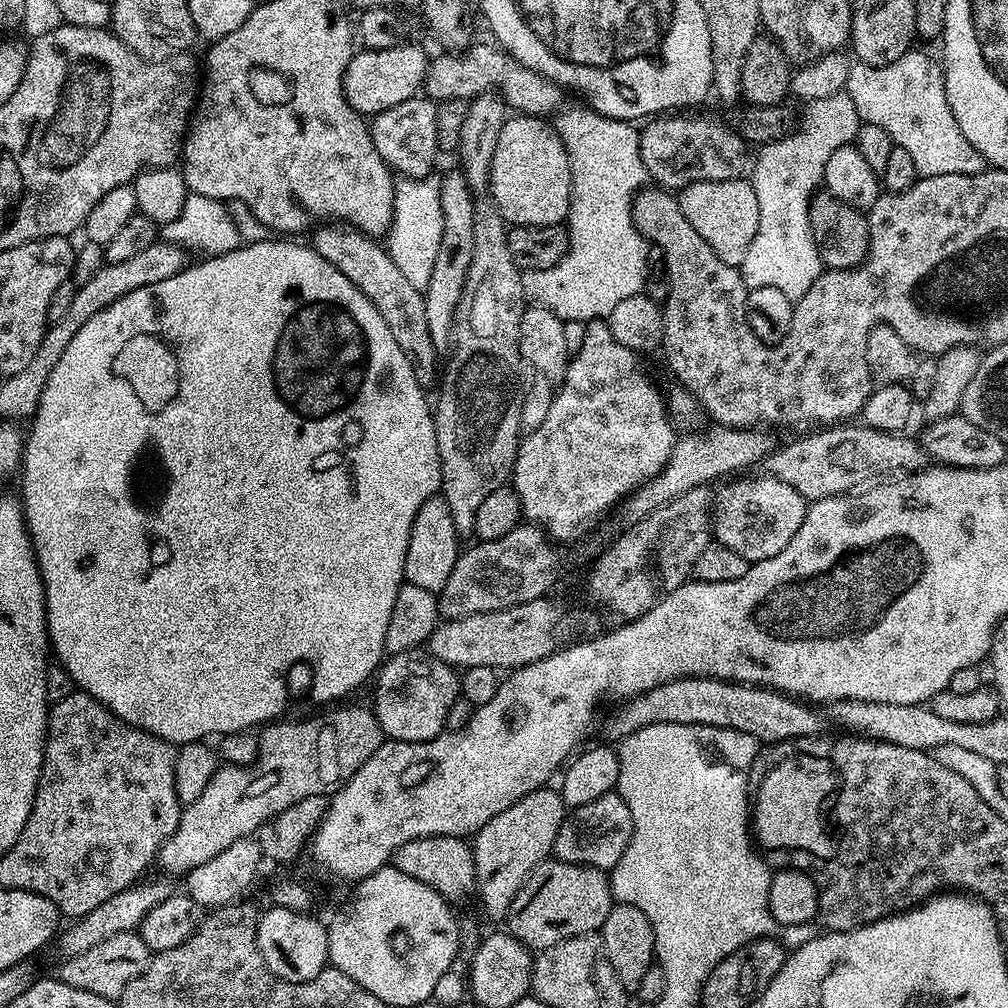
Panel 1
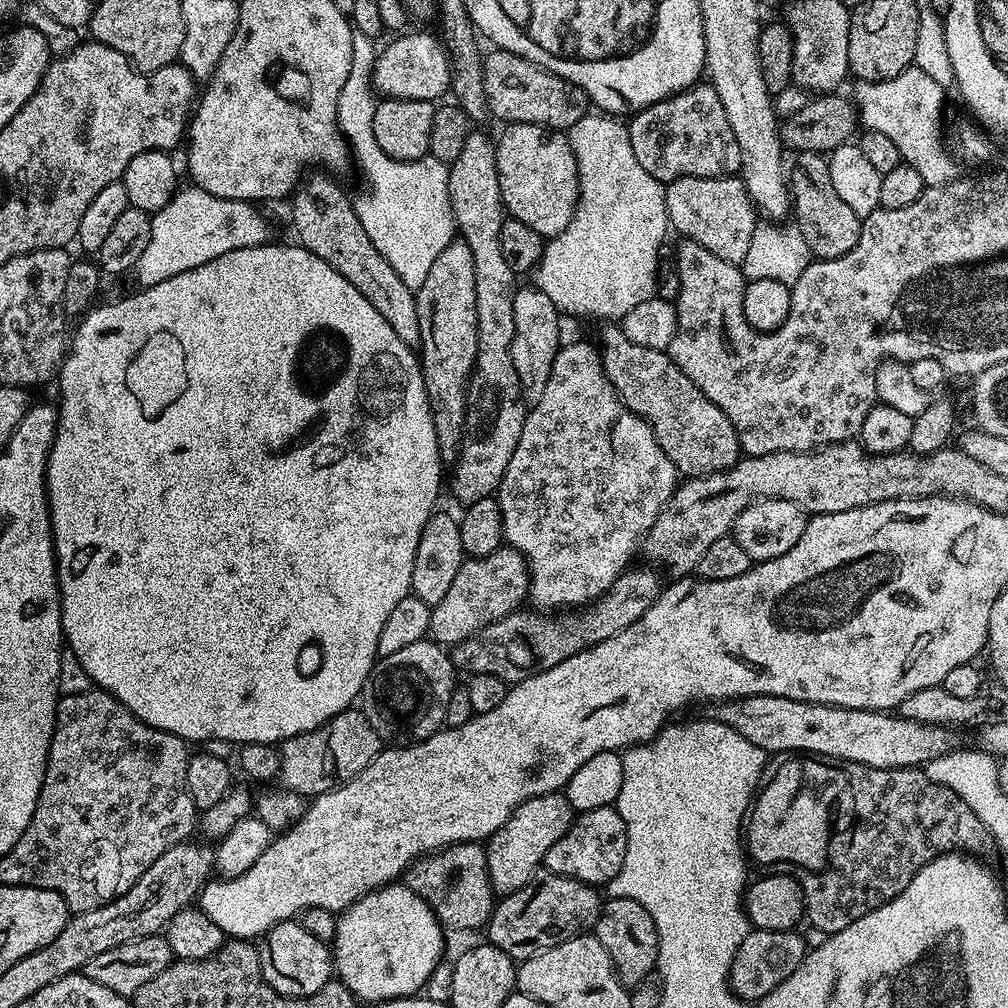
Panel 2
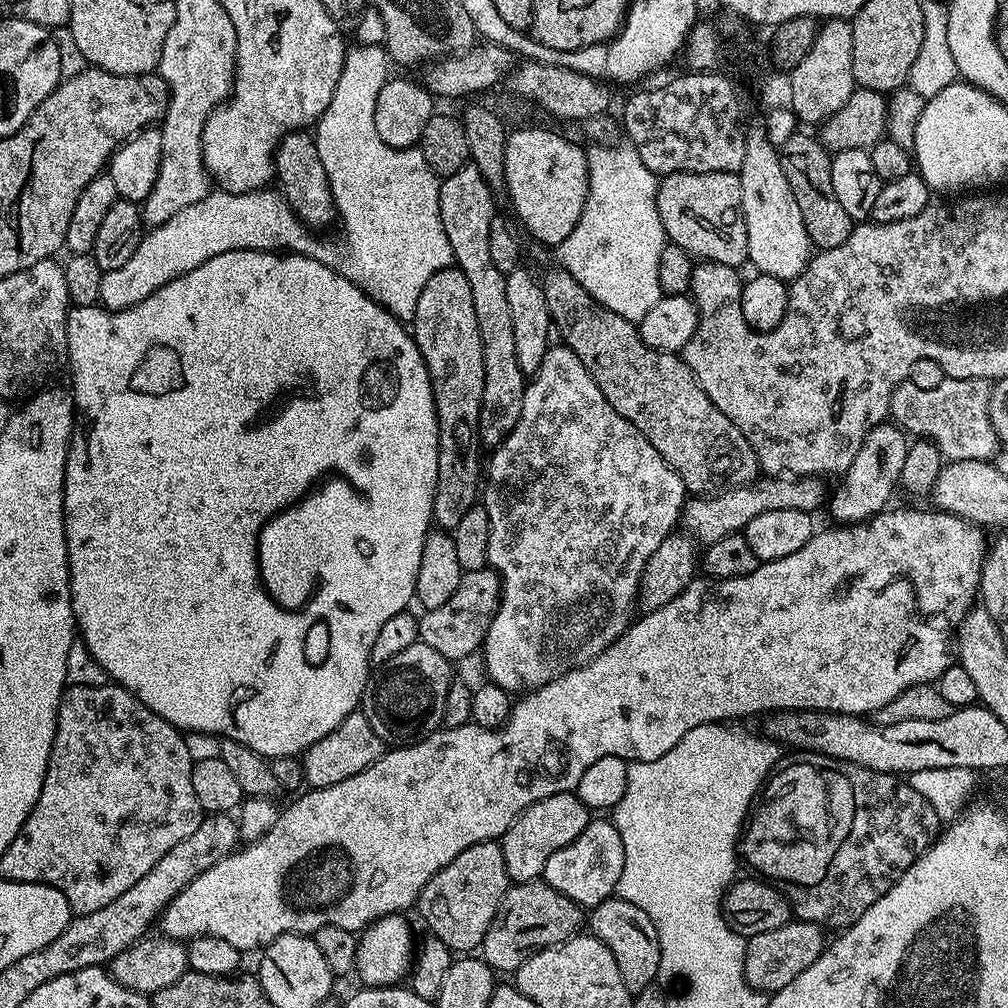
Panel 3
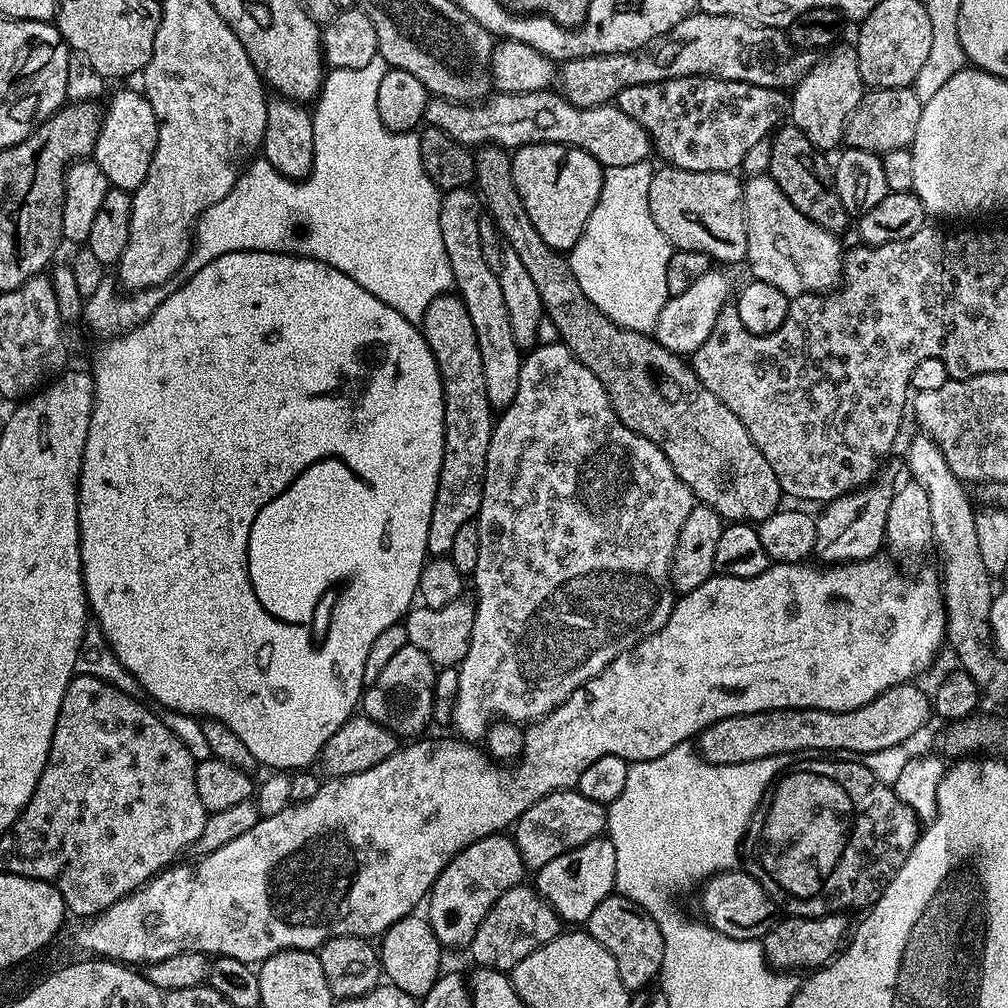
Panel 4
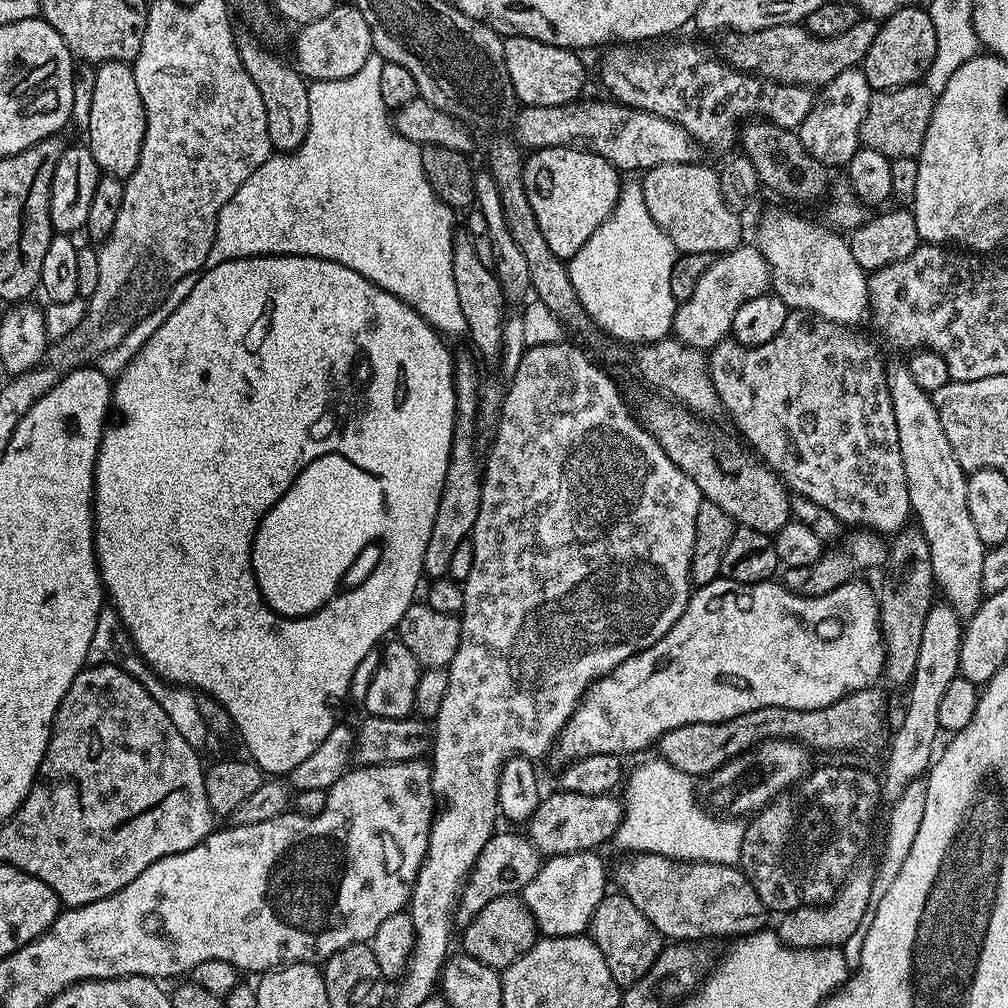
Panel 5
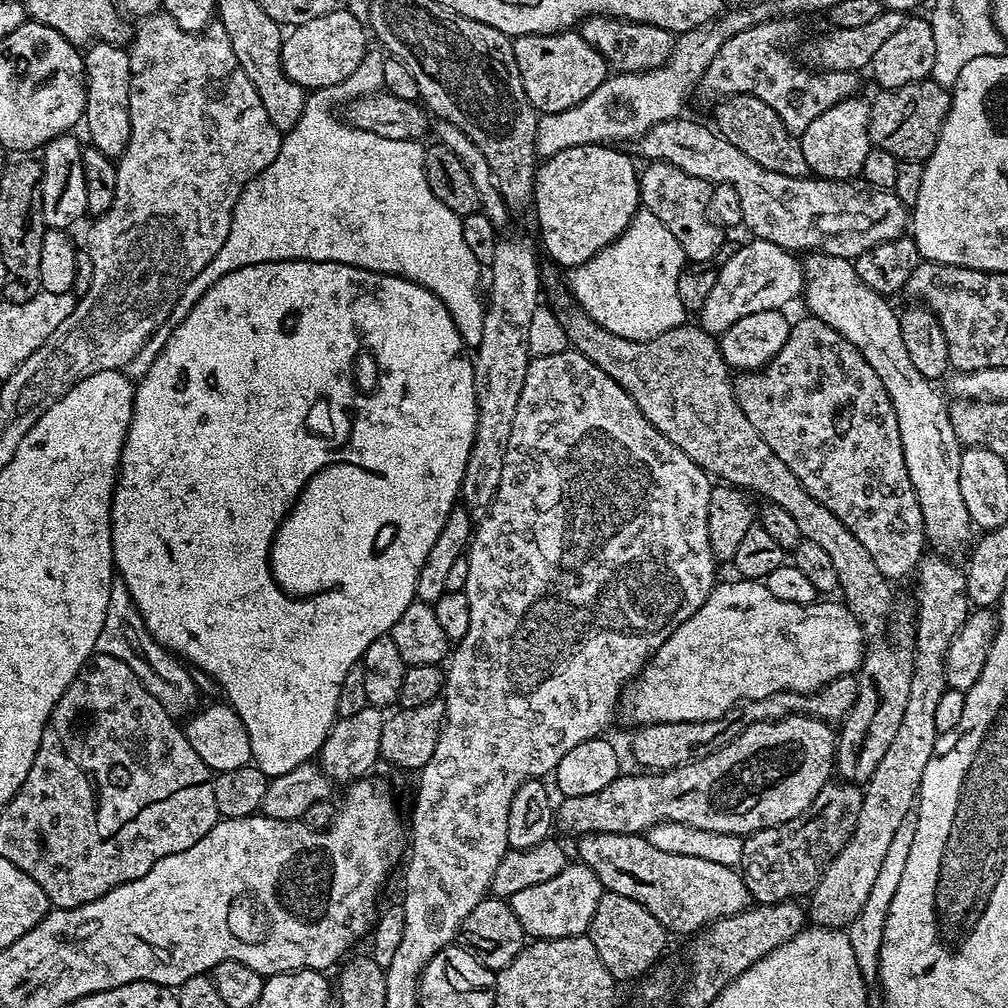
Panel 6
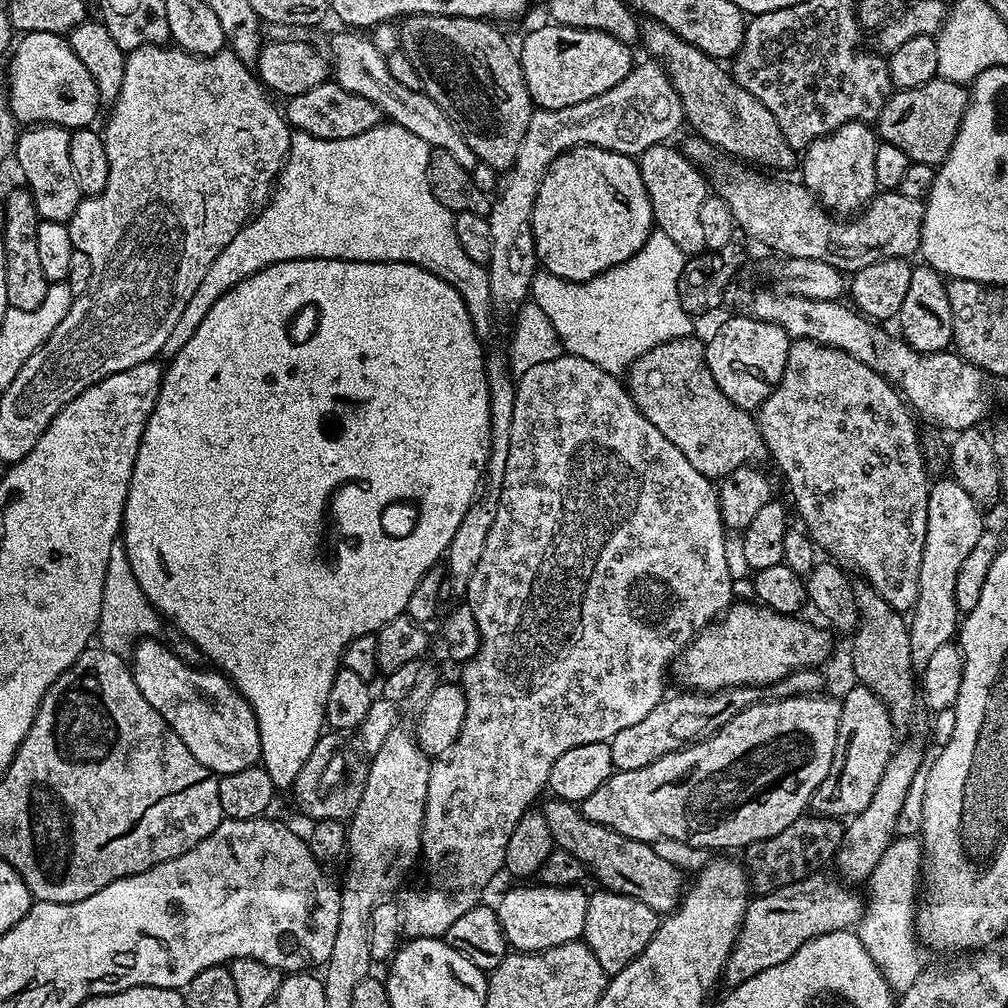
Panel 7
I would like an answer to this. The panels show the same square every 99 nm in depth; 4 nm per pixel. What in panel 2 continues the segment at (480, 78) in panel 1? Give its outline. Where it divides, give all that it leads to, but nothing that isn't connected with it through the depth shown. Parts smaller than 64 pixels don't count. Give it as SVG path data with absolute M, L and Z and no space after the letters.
M492 50L483 57L485 94L493 117L508 124L533 124L567 130L578 118L589 115L590 101L584 89L566 78L513 52Z

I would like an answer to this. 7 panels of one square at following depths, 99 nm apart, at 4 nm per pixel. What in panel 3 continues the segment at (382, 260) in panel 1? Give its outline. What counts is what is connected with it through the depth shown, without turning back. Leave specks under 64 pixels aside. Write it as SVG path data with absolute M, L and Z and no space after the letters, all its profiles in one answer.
M301 130L299 132L287 132L280 139L280 145L276 147L276 175L275 179L280 180L278 185L279 191L282 193L292 211L309 226L315 224L324 224L328 219L336 216L336 203L332 200L332 191L330 190L330 182L326 174L326 166L322 166L322 158L318 154L318 146L316 145L316 137L311 131Z

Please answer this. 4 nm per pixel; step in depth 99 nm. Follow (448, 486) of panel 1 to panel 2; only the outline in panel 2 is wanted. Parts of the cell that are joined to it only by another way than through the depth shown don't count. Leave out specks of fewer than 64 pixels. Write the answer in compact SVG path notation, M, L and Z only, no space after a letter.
M469 131L458 158L454 158L448 170L448 189L452 216L456 219L459 239L470 246L474 254L474 278L476 279L476 313L478 314L478 354L468 380L468 409L464 419L464 441L460 455L451 469L452 492L467 506L479 499L492 496L510 466L514 446L522 434L526 415L526 397L518 370L514 370L512 343L514 342L514 294L518 287L517 273L506 266L502 258L502 246L498 234L502 234L502 222L506 209L500 199L496 146L493 137L484 132Z

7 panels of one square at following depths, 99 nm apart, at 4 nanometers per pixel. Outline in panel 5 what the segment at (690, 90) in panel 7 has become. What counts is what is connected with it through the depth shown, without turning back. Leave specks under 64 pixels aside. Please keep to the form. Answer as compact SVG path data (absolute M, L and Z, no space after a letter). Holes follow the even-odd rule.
M748 122L740 129L738 144L754 164L761 185L790 200L816 200L830 188L829 169L802 146L799 131L771 122ZM760 123L760 124L756 124Z

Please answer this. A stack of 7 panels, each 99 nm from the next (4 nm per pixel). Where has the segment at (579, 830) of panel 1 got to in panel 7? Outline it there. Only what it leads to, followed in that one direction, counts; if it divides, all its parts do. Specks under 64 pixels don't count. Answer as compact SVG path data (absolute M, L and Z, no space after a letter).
M535 886L536 888L512 888L500 904L495 905L496 917L504 931L504 937L508 939L509 949L518 952L541 952L554 946L562 946L571 940L580 940L584 935L586 926L586 906L589 893L583 892L583 887L550 888L547 886Z

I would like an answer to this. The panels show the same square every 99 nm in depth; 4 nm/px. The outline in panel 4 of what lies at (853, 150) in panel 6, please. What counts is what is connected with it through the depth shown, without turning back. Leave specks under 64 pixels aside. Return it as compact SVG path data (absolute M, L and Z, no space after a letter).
M840 42L827 54L815 61L811 70L801 78L790 92L790 108L792 104L791 127L802 130L806 138L816 148L829 150L839 149L844 139L844 127L854 114L858 102L864 97L866 85L862 82L862 74L858 70L858 54L851 43Z

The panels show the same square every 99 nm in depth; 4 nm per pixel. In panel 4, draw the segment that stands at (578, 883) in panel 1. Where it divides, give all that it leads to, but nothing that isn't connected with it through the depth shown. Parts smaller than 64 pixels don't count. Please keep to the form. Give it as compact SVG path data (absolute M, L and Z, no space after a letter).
M521 886L506 890L498 902L482 918L482 926L478 926L478 934L474 934L470 945L470 953L481 968L493 968L508 974L526 954L538 950L546 942L550 942L562 931L562 921L548 901L540 897L539 892L532 886Z

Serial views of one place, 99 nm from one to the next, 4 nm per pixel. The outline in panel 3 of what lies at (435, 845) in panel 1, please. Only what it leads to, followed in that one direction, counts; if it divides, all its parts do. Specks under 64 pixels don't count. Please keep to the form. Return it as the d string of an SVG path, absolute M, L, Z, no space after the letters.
M494 840L478 842L462 850L450 866L442 866L442 870L426 882L420 892L418 909L431 935L437 936L453 953L472 954L483 945L486 930L509 887L506 858L502 858L499 843Z

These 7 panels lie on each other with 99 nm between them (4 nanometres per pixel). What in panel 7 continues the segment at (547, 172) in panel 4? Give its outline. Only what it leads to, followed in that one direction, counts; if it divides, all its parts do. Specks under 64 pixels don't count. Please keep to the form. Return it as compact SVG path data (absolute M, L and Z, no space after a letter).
M570 148L548 167L542 178L532 215L534 246L539 267L570 282L586 282L626 262L654 231L652 207L642 182L640 165L633 157L605 148Z

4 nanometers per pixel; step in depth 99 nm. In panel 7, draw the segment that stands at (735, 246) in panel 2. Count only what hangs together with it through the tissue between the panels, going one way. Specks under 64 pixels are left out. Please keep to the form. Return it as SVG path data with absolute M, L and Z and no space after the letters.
M668 142L650 146L640 153L638 163L646 194L650 198L655 227L662 234L668 235L685 257L691 258L701 255L707 249L705 231L701 225L701 207L710 195L710 184L705 173L687 160L679 147L672 146Z

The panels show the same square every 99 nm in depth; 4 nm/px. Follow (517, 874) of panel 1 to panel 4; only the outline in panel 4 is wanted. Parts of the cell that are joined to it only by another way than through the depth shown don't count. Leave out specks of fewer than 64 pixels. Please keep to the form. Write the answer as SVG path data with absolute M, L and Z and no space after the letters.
M569 790L544 796L526 810L514 825L518 854L522 854L525 869L539 870L546 862L554 862L558 854L574 850L591 840L601 839L608 826L605 805L586 798L581 792Z

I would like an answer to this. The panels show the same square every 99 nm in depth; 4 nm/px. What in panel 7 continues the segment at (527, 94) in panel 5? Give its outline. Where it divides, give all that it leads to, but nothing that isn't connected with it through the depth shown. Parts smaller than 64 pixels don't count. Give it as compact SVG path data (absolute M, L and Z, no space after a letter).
M547 23L534 29L520 48L518 44L520 69L536 108L562 110L562 106L578 106L578 102L586 102L586 98L598 98L598 94L606 94L610 86L618 86L634 67L633 49L618 42L618 38L610 38L605 32Z

